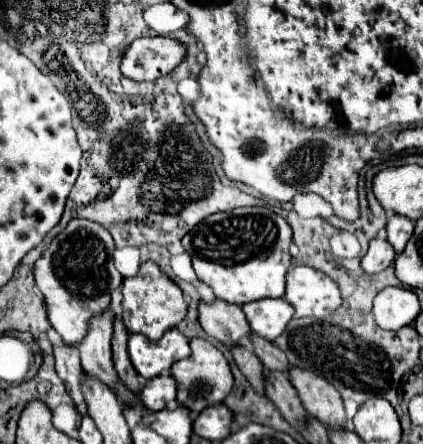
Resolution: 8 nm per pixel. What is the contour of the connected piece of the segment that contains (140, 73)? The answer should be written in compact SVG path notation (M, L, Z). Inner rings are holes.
M137 38L123 52L121 74L145 82L167 76L185 56L185 46L171 38Z

